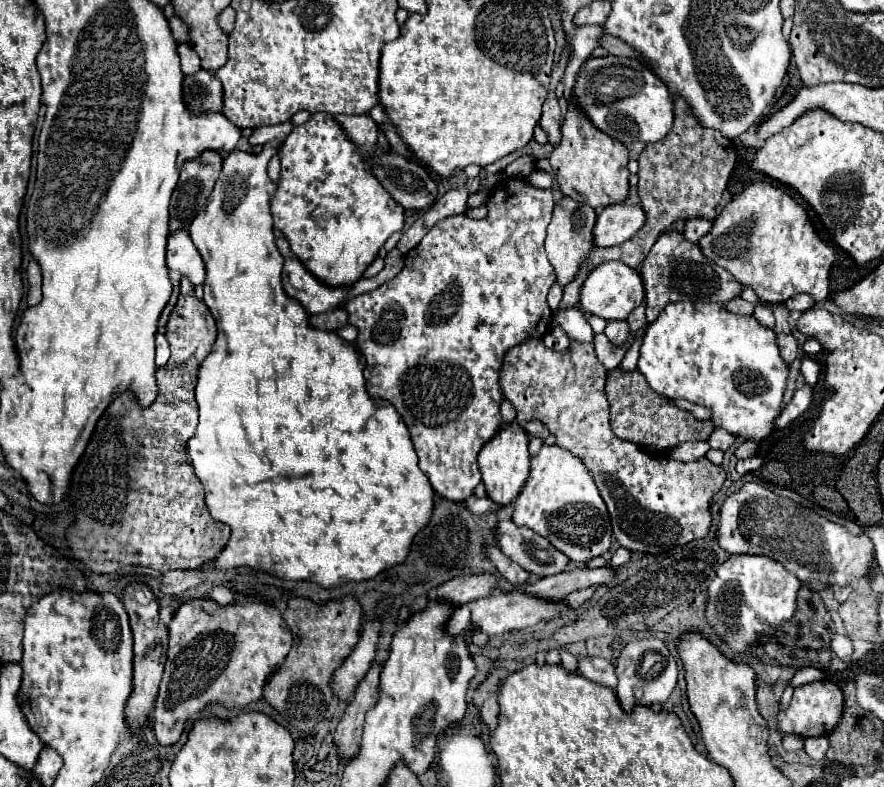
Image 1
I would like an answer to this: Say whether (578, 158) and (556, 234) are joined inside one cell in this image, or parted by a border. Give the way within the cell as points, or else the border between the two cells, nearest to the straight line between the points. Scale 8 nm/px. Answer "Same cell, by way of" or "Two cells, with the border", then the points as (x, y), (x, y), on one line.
Two cells, with the border (565, 196), (570, 197), (575, 201), (580, 200), (580, 202), (592, 206), (592, 208), (597, 211)

